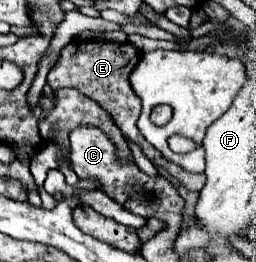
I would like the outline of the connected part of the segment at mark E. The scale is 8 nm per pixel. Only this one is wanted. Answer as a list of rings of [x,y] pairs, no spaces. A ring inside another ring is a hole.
[[[106,41],[70,43],[70,45],[66,45],[62,49],[60,61],[48,73],[48,85],[54,91],[56,89],[62,89],[62,87],[72,87],[72,89],[82,91],[86,97],[94,99],[114,119],[114,123],[120,127],[120,131],[128,139],[132,139],[132,141],[136,141],[138,145],[144,147],[144,153],[146,153],[146,157],[150,161],[154,161],[160,167],[164,167],[172,177],[180,179],[186,189],[200,191],[204,187],[204,181],[206,181],[204,175],[188,173],[188,171],[180,169],[178,165],[166,161],[160,155],[160,151],[156,151],[152,145],[148,145],[144,141],[144,137],[140,137],[140,131],[138,131],[136,122],[140,115],[142,105],[140,99],[130,89],[130,81],[128,81],[128,75],[136,67],[138,61],[140,61],[140,51],[132,43],[122,43],[122,45],[118,45],[118,43],[106,43]]]

